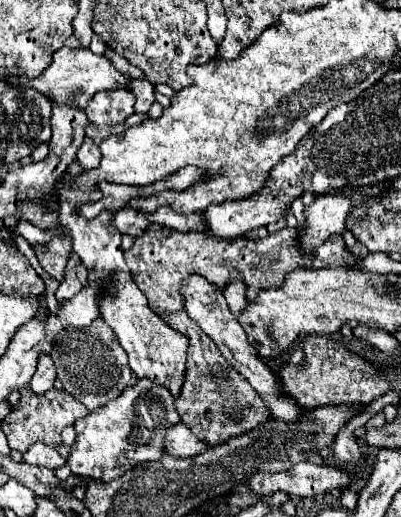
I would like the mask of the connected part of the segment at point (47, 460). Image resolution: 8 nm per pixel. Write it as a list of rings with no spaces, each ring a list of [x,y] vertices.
[[[41,442],[33,444],[33,446],[23,454],[23,458],[25,458],[25,462],[29,462],[29,464],[33,464],[33,466],[47,466],[47,468],[51,468],[51,470],[55,470],[55,468],[59,468],[59,466],[65,464],[65,458],[63,458],[55,448],[45,446],[45,444],[41,444]]]

